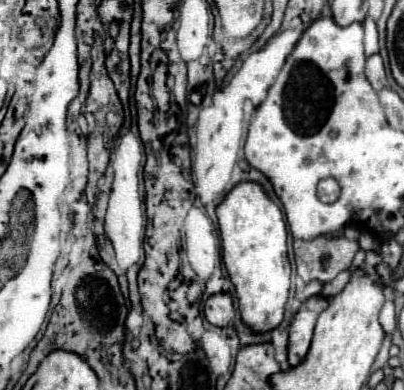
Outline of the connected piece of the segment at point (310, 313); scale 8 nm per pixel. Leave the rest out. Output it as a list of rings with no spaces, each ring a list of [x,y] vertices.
[[[311,297],[309,301],[305,301],[301,305],[301,309],[297,311],[297,315],[293,317],[293,323],[289,327],[289,365],[297,367],[309,353],[311,347],[311,339],[313,339],[313,327],[315,321],[319,317],[319,313],[327,307],[327,299],[319,299],[319,297]]]

